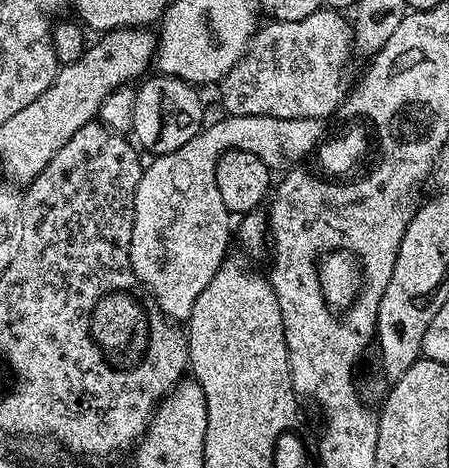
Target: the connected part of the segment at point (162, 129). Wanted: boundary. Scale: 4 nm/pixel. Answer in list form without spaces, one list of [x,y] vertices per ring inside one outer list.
[[[161,73],[151,74],[142,85],[142,88],[137,88],[134,97],[133,138],[139,144],[154,143],[155,156],[180,149],[184,141],[192,141],[192,137],[196,137],[203,128],[204,99],[198,96],[199,88],[193,83],[184,82],[183,79],[174,79]]]

